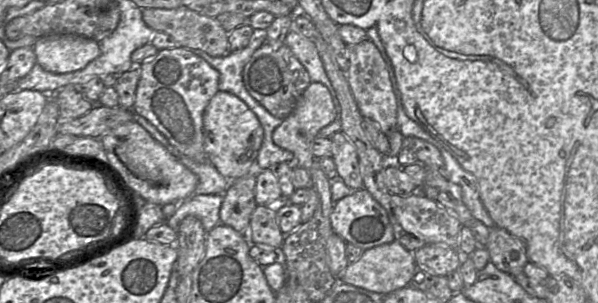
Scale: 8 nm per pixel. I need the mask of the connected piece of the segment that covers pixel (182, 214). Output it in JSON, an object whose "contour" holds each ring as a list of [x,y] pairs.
{"contour":[[[192,195],[177,205],[176,212],[166,223],[178,232],[181,221],[187,216],[194,216],[201,221],[208,233],[220,222],[222,202],[223,195]]]}

